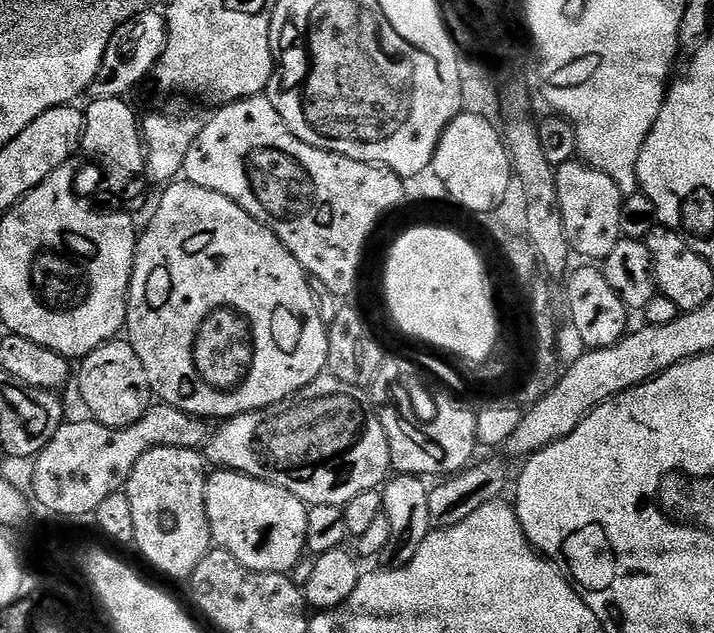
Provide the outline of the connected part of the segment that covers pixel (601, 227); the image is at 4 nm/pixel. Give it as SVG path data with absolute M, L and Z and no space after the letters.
M573 158L557 167L558 202L561 204L562 222L565 223L566 238L571 251L578 257L585 256L588 262L603 262L618 246L622 239L620 223L622 222L622 202L625 193L614 186L614 178L602 174L602 170Z

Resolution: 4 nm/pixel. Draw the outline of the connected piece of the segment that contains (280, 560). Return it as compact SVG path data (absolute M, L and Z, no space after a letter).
M213 471L206 479L206 518L210 522L212 543L226 550L244 568L255 572L291 573L292 567L306 552L306 518L309 505L303 504L290 490L279 488L265 480L247 476L241 472Z

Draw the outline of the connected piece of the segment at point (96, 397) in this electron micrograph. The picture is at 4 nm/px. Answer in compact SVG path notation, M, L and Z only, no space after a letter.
M117 338L108 341L107 344L102 345L98 350L94 350L90 353L90 355L83 357L81 364L84 365L82 365L81 368L78 368L78 376L80 372L80 396L84 399L85 406L88 407L87 415L91 417L91 419L97 420L99 424L105 424L111 428L125 428L134 422L138 422L143 416L145 416L146 413L148 413L149 407L154 400L154 393L152 387L150 386L150 378L146 374L146 366L142 366L142 358L138 358L138 354L134 354L132 345L128 343L127 339Z

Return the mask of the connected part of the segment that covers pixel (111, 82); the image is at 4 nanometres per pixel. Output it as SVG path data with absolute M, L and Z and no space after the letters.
M149 10L130 18L114 33L110 46L104 55L102 66L94 78L90 92L95 99L127 97L131 88L136 88L145 79L151 77L156 64L162 58L168 41L168 22L165 13Z

